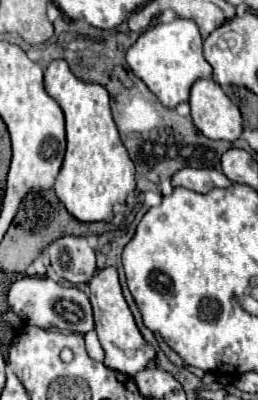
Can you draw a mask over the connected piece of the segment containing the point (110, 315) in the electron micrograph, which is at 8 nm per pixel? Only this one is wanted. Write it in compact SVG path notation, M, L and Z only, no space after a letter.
M104 267L104 269L98 269L96 275L92 277L92 281L88 283L90 287L90 303L92 303L92 309L94 309L94 321L96 321L96 333L98 333L98 339L100 339L100 345L106 353L106 359L104 359L104 365L114 369L114 371L120 371L120 373L126 373L126 375L136 375L138 371L142 371L146 367L148 361L154 359L154 349L142 339L136 323L134 323L134 317L124 301L124 295L122 295L122 289L120 289L120 283L118 283L118 273L114 267Z

